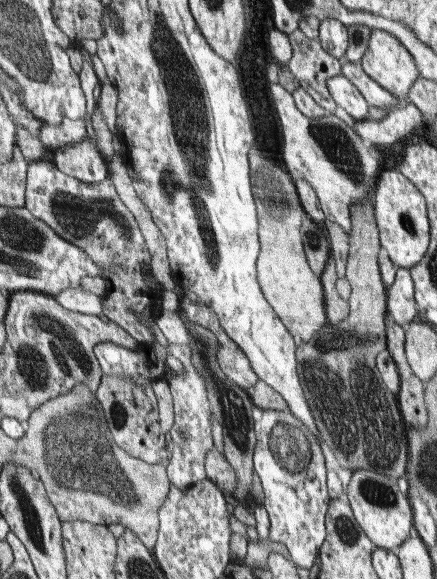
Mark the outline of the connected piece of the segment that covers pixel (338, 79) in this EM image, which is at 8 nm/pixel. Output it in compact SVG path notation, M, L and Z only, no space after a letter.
M340 74L329 78L327 88L336 105L345 110L353 119L360 122L368 118L369 104L348 77Z

